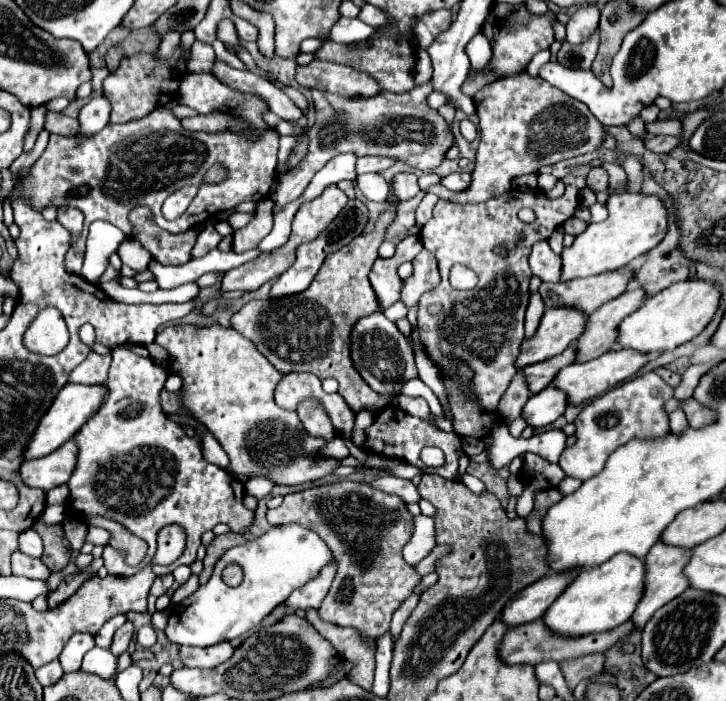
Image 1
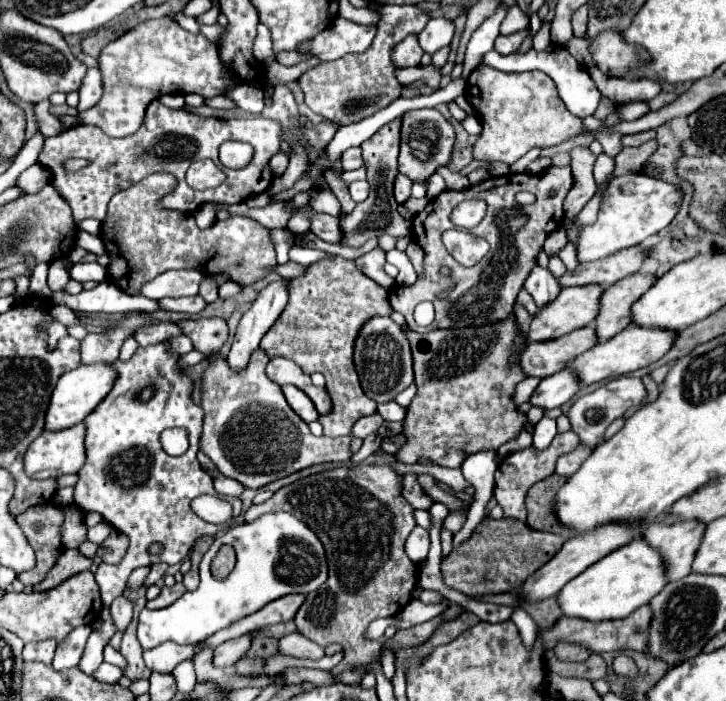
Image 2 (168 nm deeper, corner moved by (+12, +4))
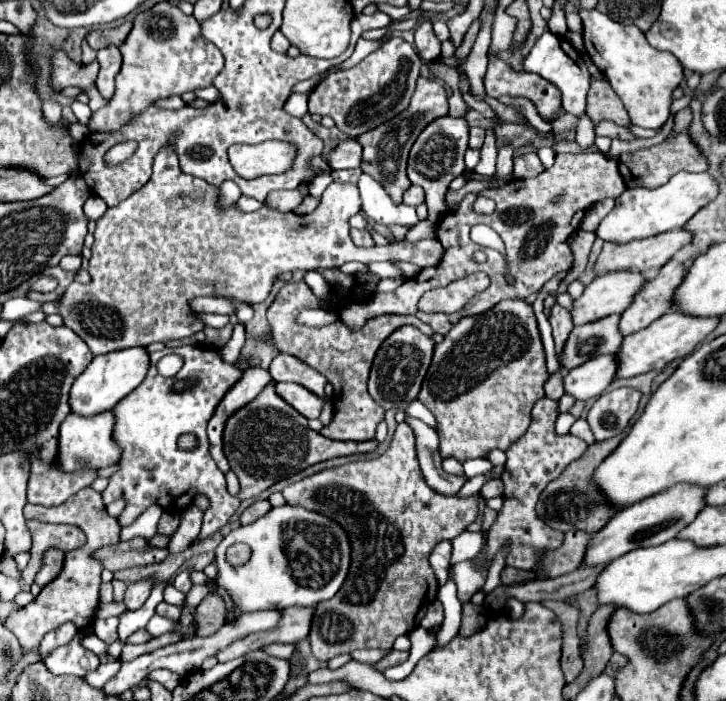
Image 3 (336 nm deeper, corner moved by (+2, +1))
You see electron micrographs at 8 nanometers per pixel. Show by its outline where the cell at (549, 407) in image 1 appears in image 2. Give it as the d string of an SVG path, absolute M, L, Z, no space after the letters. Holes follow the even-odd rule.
M560 370L540 382L540 386L532 394L530 402L532 402L532 406L542 406L542 408L550 410L550 408L566 404L578 390L580 390L580 380L576 380L576 376L572 376L572 372Z

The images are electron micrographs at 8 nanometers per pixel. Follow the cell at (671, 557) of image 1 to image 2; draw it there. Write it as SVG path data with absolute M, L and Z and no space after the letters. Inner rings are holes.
M682 520L672 524L652 524L644 532L644 540L664 554L668 564L668 578L680 580L692 570L692 560L700 548L706 524L700 520Z

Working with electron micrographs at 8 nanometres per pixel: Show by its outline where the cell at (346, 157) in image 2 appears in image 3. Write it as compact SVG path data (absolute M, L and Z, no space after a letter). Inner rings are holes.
M356 139L342 141L330 155L328 163L332 169L356 169L362 163L362 145Z

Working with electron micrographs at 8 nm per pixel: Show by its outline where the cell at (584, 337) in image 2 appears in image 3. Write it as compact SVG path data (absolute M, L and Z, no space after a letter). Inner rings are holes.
M610 315L606 319L598 319L582 327L574 327L558 357L560 367L562 371L570 371L600 355L616 353L620 343L622 335L618 331L618 315Z

